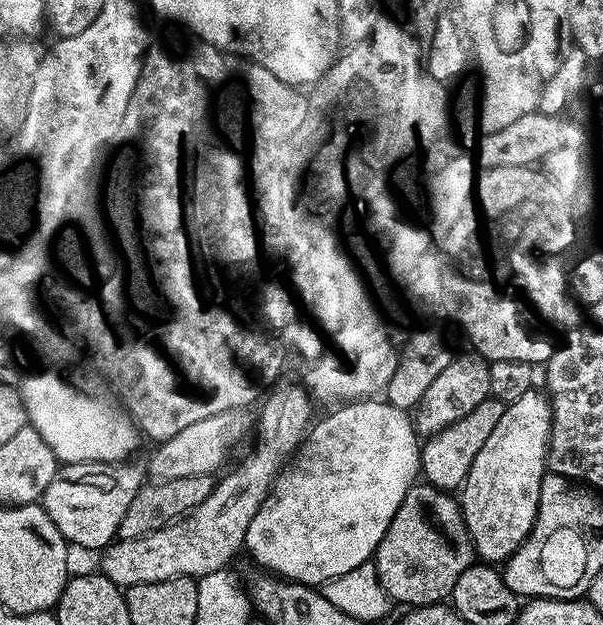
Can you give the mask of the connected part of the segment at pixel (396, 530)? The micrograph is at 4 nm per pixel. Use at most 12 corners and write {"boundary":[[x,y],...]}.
{"boundary":[[414,485],[377,546],[394,604],[432,607],[474,562],[458,500]]}

